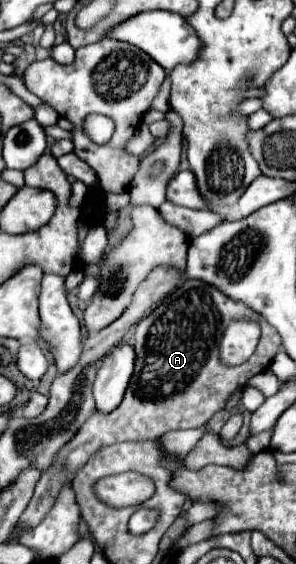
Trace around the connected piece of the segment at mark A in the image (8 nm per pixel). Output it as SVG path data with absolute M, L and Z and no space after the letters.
M186 279L170 295L166 295L164 301L136 325L136 369L124 395L124 403L120 403L112 413L94 413L72 437L72 441L58 451L52 467L42 473L36 483L36 491L24 509L24 519L16 523L16 535L20 535L20 527L36 527L36 523L44 519L44 515L52 509L52 503L56 503L56 495L60 493L64 481L70 475L76 475L86 461L100 451L100 447L122 441L158 439L172 429L202 427L224 407L224 401L238 387L244 387L256 373L266 371L280 349L280 335L268 323L260 323L262 337L250 361L238 367L224 367L218 361L218 341L226 325L234 317L246 317L250 313L252 311L248 311L244 303L234 303L234 299L228 299L228 295L216 291L216 287L200 279Z

